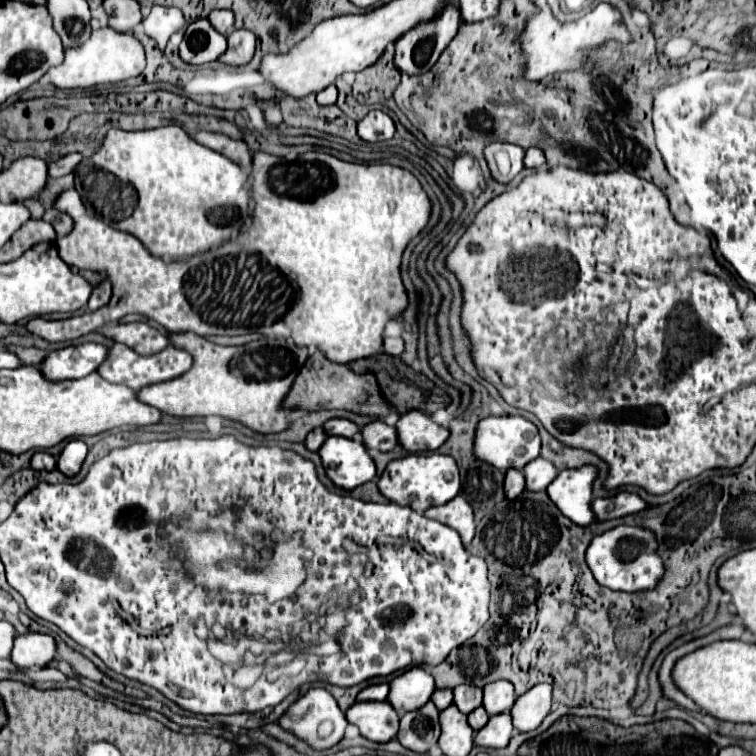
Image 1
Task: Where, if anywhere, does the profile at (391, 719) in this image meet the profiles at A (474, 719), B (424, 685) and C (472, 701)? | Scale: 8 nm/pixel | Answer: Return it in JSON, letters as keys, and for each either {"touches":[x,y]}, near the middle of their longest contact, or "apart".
{"A":"apart","B":{"touches":[393,707]},"C":"apart"}

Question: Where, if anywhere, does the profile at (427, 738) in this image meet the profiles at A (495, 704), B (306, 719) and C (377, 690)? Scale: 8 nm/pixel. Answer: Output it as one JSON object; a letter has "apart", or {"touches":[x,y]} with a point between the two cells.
{"A":"apart","B":"apart","C":"apart"}

